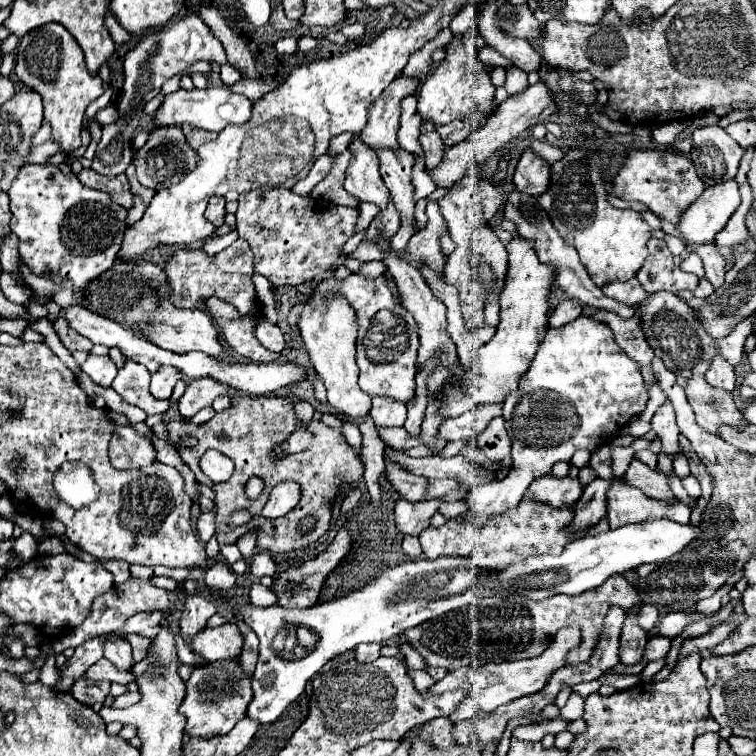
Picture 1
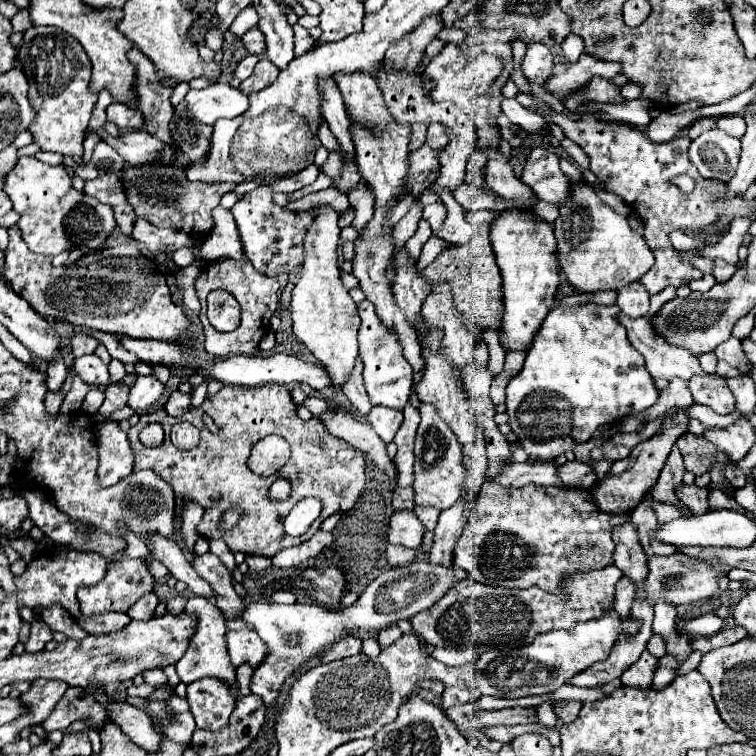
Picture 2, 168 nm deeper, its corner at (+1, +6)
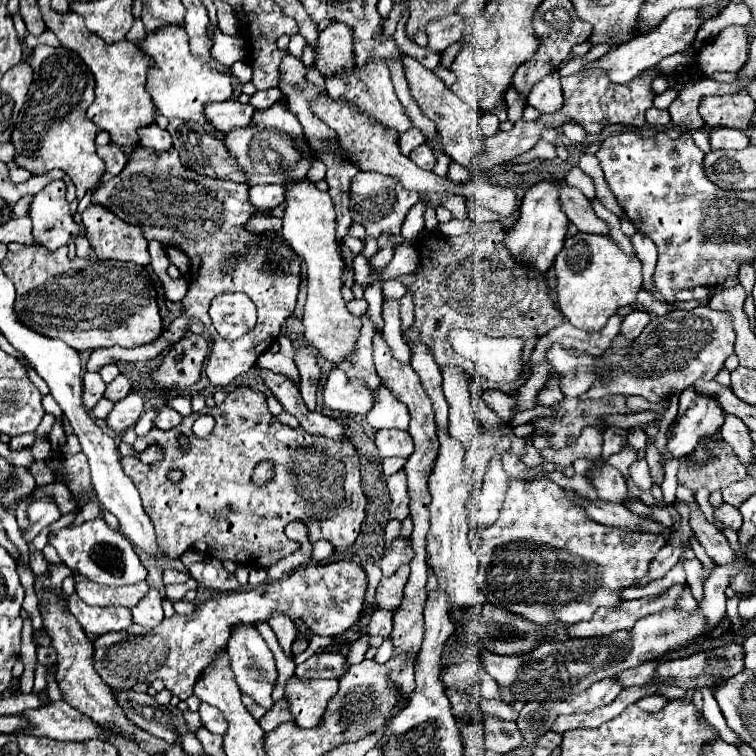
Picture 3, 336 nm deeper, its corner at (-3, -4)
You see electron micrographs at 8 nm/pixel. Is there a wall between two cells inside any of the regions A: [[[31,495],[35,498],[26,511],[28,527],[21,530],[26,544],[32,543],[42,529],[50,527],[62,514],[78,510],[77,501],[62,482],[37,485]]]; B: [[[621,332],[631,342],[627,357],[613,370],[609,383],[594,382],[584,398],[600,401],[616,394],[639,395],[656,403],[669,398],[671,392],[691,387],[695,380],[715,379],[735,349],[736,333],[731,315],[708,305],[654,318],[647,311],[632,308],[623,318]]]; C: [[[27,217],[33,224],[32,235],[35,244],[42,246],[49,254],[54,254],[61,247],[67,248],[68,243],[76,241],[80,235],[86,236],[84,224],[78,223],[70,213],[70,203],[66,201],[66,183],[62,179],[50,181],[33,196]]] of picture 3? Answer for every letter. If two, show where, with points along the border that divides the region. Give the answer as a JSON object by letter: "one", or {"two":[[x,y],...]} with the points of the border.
{"A":{"two":[[35,498],[48,496],[63,513]]},"B":{"two":[[652,318],[638,336],[630,341]]},"C":"one"}

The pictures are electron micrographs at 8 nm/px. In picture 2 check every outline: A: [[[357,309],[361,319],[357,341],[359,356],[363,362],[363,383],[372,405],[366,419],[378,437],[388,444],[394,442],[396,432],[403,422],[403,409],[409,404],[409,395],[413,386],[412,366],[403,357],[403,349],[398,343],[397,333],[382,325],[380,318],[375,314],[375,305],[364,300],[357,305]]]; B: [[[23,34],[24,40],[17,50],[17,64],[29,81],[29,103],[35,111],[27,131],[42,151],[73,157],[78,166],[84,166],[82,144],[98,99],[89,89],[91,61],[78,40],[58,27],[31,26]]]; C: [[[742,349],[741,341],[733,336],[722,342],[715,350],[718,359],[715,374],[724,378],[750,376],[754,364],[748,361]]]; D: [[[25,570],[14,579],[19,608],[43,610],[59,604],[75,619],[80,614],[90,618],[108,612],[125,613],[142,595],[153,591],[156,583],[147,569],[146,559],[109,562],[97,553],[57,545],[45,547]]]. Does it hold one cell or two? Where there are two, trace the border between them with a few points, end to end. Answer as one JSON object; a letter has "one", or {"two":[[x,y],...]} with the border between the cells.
{"A":{"two":[[372,406],[388,406],[402,410]]},"B":"one","C":{"two":[[718,360],[721,358],[728,362],[744,375]]},"D":{"two":[[109,562],[105,574],[98,583],[82,585],[77,590],[76,598],[81,613]]}}

